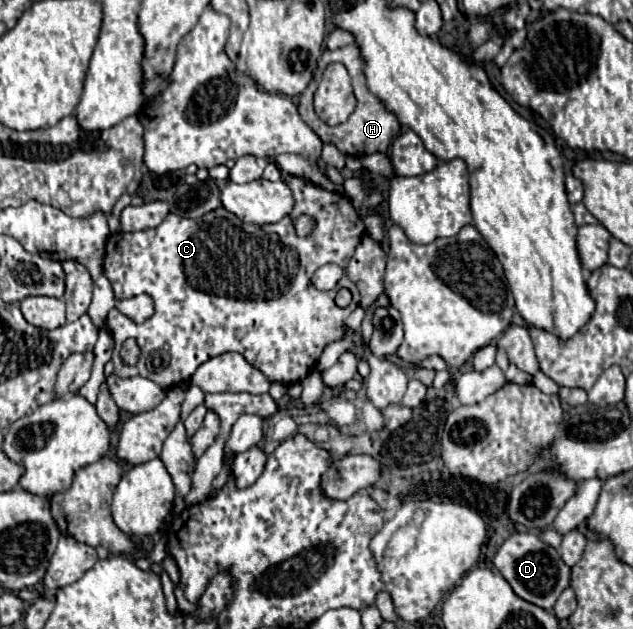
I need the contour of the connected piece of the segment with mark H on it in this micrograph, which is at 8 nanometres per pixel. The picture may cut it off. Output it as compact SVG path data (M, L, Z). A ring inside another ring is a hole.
M347 45L347 47L341 47L341 49L337 49L337 51L329 51L329 49L323 51L313 81L309 83L309 87L307 87L307 89L301 93L301 97L299 97L299 115L301 115L301 119L321 137L323 143L333 143L343 155L363 157L363 155L377 153L377 151L383 151L383 153L385 153L385 151L389 149L391 141L401 133L401 125L399 125L397 117L395 117L393 113L389 113L389 111L381 105L381 101L379 101L375 95L371 95L369 89L367 89L367 85L365 85L365 75L363 75L363 59L361 59L361 55L359 55L357 45ZM335 61L343 63L343 65L347 67L349 75L351 75L353 91L355 91L355 97L357 97L357 107L355 107L353 115L351 115L345 123L341 123L341 125L337 125L337 127L331 129L329 125L325 125L325 123L315 115L315 111L311 111L311 103L313 103L313 93L315 93L315 89L317 89L317 85L319 85L323 67L327 67L329 63L335 63Z

